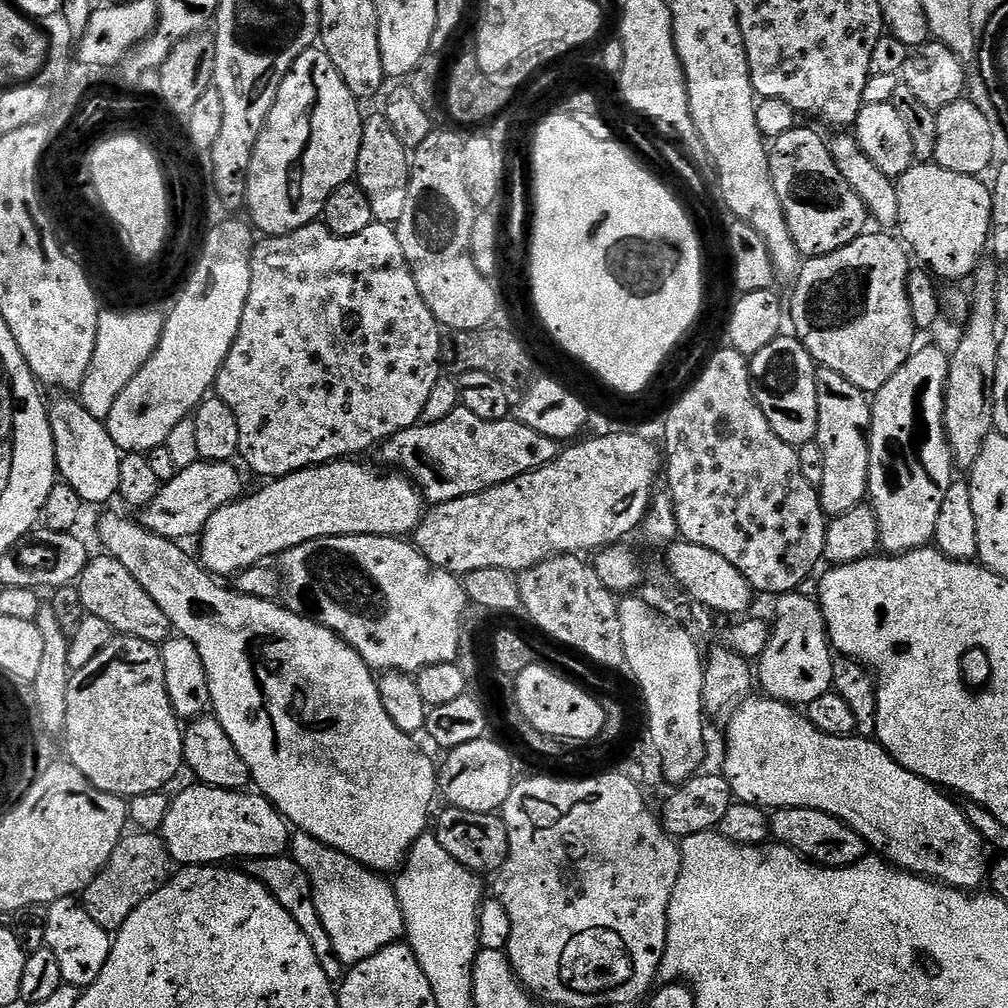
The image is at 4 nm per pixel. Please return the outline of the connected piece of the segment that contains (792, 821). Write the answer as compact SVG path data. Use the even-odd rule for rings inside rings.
M777 808L770 816L770 836L775 843L784 844L805 860L826 868L848 868L870 852L863 836L858 835L846 822L822 810Z

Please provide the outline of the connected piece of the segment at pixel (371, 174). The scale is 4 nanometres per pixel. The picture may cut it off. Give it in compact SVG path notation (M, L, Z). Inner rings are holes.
M382 114L369 115L364 121L362 146L358 150L354 180L370 201L370 210L375 223L393 226L399 224L402 213L406 210L409 171L409 149L404 148L402 142L398 142L394 130L390 130L390 122Z

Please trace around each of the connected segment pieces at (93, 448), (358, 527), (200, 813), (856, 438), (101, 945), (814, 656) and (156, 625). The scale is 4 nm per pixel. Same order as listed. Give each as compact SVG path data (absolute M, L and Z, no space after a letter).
M76 398L51 401L48 421L54 438L56 471L59 479L78 490L85 505L104 504L118 496L121 451L107 432L105 421L94 418Z
M345 458L342 460L334 460L330 464L318 464L314 468L303 468L289 476L281 476L273 479L265 488L260 488L256 493L245 494L232 504L222 506L222 510L214 510L214 514L210 514L210 522L206 522L204 531L198 537L200 543L200 552L198 551L198 560L201 565L211 575L217 578L235 577L237 572L246 570L247 568L254 568L268 562L268 559L278 558L281 553L290 550L294 546L302 546L302 542L310 542L314 538L326 538L327 536L398 536L401 538L407 537L409 534L415 533L416 527L420 525L420 517L426 511L425 501L420 495L420 489L403 474L392 474L396 476L383 476L380 472L375 472L372 468L363 468L362 465L356 464L355 459Z
M199 782L193 783L193 788L184 788L175 797L171 797L170 803L168 805L168 813L164 819L164 826L162 829L162 839L166 850L168 851L169 857L173 861L177 860L177 865L180 866L220 866L225 862L236 862L232 860L237 860L237 862L243 861L245 858L255 858L258 856L282 856L289 851L290 848L290 825L283 816L277 812L275 806L271 804L266 797L259 794L251 794L252 796L247 796L249 793L244 790L233 790L230 788L211 788L209 784L202 784Z
M817 367L818 430L815 443L822 450L822 482L818 485L825 517L835 518L865 503L868 495L868 434L872 426L869 397L854 382L846 382L832 368Z
M69 898L55 900L47 905L48 917L44 942L48 949L58 958L58 970L62 970L62 981L75 988L86 989L102 974L102 966L106 966L106 958L110 958L113 937L90 914L86 914L83 903L79 899Z
M799 591L790 592L775 601L776 624L771 625L768 645L758 661L758 684L763 695L780 700L784 704L806 706L814 698L833 691L832 662L828 629L824 627L824 616L815 599L800 596Z
M107 554L100 555L93 555L89 559L78 578L80 601L85 613L102 618L102 622L112 627L113 633L142 638L157 646L163 645L173 635L174 629L166 614L162 614L158 602L154 602L154 598L150 598L150 594L146 594L146 590L138 586L134 574L130 574L130 570L122 566L122 562Z

